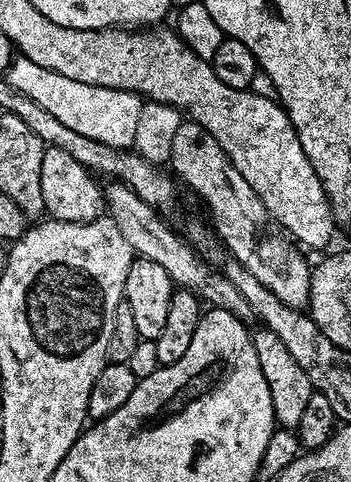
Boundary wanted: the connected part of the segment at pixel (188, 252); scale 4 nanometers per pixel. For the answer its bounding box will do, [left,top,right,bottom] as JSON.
[103,183,254,323]

